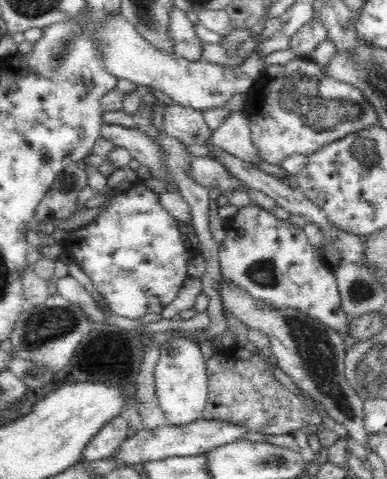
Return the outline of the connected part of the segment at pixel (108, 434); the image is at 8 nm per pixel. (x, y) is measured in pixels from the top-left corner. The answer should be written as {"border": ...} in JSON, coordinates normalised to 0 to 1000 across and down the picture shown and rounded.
{"border":[[[305,866],[289,879],[279,879],[279,887],[269,887],[248,904],[248,912],[238,912],[238,921],[222,929],[212,958],[248,965],[295,950],[333,914],[331,881],[331,873],[318,866]]]}

